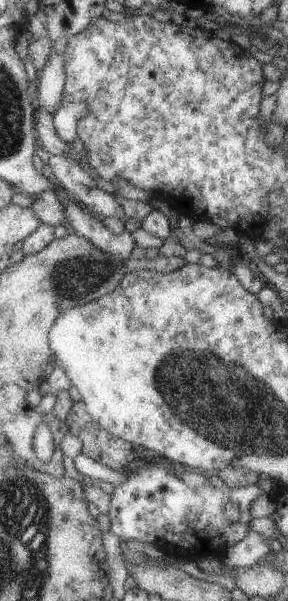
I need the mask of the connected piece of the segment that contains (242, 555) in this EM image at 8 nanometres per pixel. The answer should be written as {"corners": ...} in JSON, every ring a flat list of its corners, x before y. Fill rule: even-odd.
{"corners":[[249,531,239,543,232,545,220,560,223,566,229,569,251,567,262,560,265,554,270,552,268,538,261,534]]}

